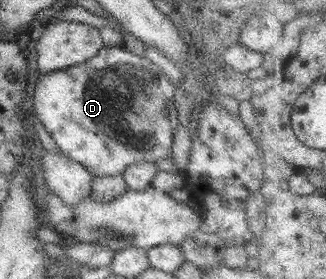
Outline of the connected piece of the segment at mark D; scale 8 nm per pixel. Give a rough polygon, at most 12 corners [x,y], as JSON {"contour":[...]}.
{"contour":[[126,46],[38,76],[36,120],[94,176],[170,155],[175,85]]}

